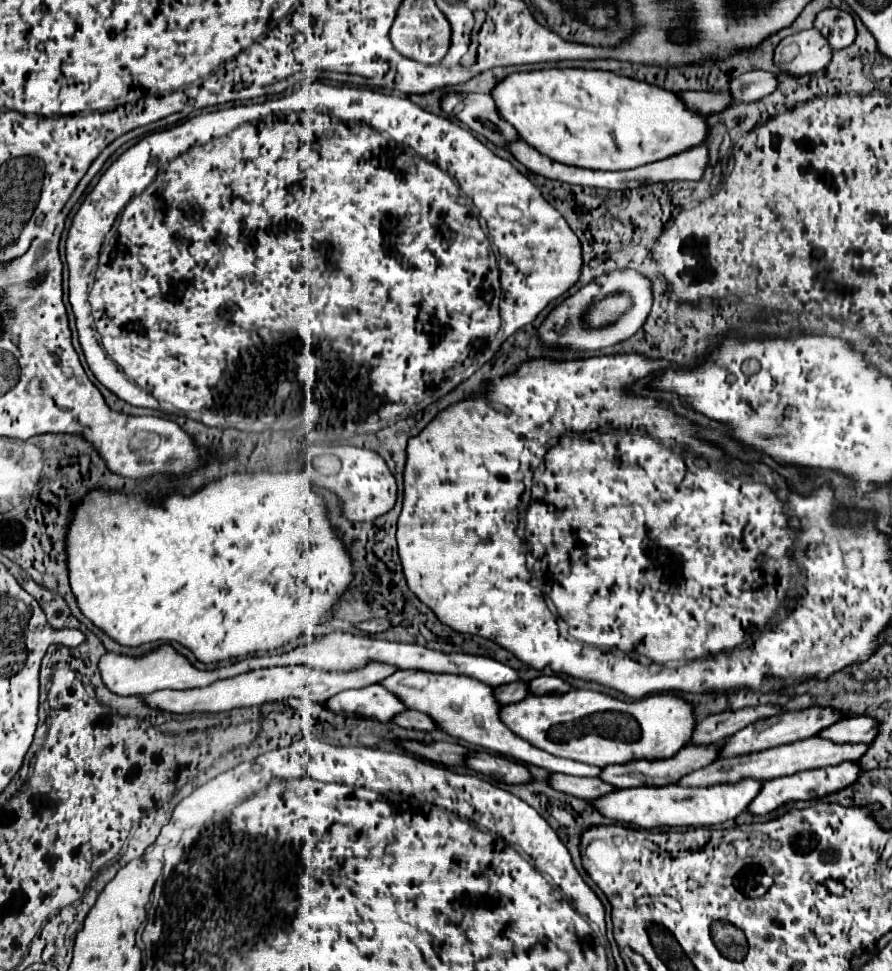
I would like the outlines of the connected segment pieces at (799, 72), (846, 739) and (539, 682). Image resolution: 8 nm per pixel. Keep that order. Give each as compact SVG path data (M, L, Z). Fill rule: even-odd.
M812 28L812 30L804 30L804 32L784 38L774 50L774 64L782 72L788 72L792 76L804 76L804 74L812 74L812 72L818 72L824 66L828 66L830 56L832 56L832 48L820 36L820 32ZM790 44L796 44L798 52L794 58L786 60L786 56L782 56L782 52Z
M866 716L844 718L824 728L820 736L824 736L824 740L834 740L836 744L858 744L858 742L868 744L876 736L876 722Z
M538 676L528 682L530 694L556 694L556 692L568 692L570 684L566 684L558 676Z

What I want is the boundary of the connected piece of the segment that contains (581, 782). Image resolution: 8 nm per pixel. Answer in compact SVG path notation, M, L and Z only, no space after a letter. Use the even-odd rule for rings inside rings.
M550 772L548 782L552 784L552 788L560 790L560 792L568 792L570 796L576 798L584 798L584 800L594 800L600 798L612 790L616 790L614 786L602 782L600 778L578 778L578 776L564 776L558 772Z

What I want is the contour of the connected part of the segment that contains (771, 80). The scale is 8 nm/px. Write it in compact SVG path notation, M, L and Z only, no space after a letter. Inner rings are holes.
M748 72L730 80L728 92L734 102L756 102L772 94L778 80L770 72Z

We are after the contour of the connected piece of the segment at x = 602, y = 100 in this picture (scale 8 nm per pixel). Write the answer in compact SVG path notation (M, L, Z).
M550 68L514 72L500 80L492 88L490 96L496 100L496 110L500 116L504 116L504 120L508 120L508 124L520 132L520 140L532 144L532 148L550 160L560 160L562 164L590 170L628 170L664 160L692 146L700 146L708 132L704 116L690 112L672 92L604 70Z

